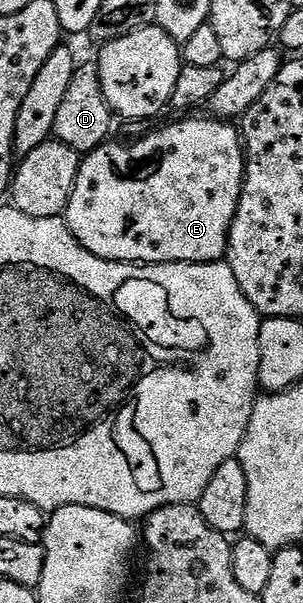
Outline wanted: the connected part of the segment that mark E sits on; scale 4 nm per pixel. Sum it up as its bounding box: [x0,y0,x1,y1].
[64,117,246,265]

